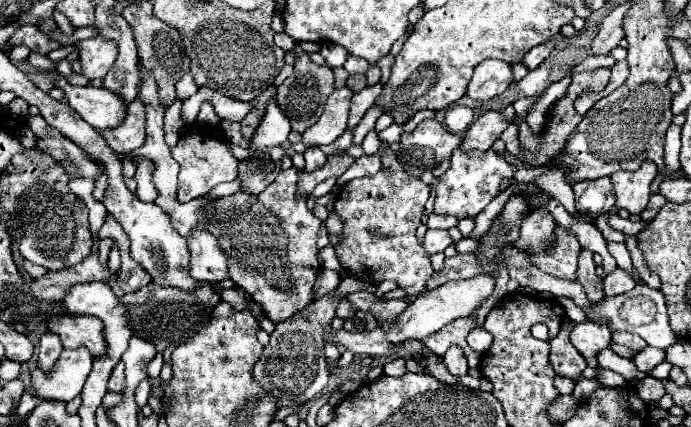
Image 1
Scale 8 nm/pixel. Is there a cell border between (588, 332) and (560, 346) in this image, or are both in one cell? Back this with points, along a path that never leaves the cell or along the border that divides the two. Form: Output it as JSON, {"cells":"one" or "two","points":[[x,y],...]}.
{"cells":"two","points":[[575,324],[569,339],[572,346],[586,359],[588,366]]}

